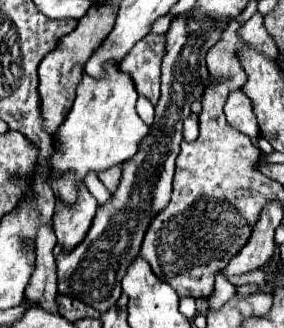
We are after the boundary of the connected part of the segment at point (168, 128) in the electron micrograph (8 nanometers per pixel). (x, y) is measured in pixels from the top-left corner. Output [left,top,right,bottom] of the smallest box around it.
[58,16,224,312]

